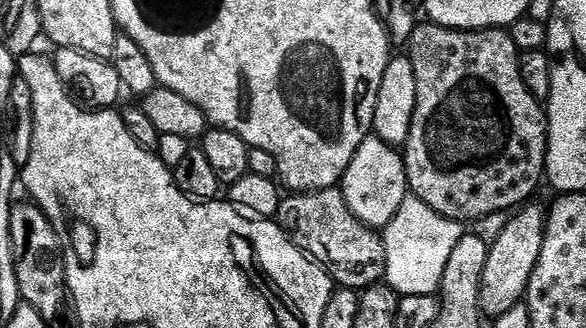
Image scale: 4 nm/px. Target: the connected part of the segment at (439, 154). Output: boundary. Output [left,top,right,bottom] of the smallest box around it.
[404,22,546,221]

